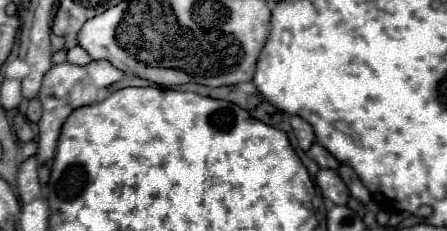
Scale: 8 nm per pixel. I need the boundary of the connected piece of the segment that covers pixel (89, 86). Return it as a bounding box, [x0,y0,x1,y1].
[37,62,123,166]

